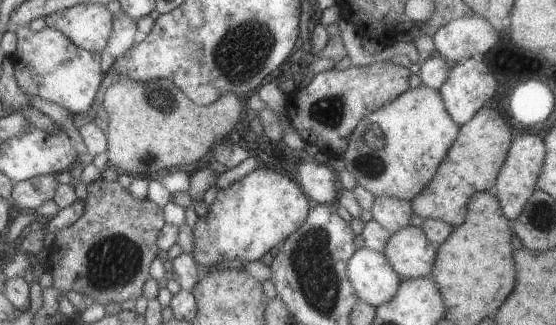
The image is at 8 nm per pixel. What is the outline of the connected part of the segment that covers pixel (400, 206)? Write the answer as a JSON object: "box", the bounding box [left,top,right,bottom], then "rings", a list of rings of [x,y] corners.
{"box":[370,197,414,233],"rings":[[[377,197],[370,211],[373,219],[391,233],[410,226],[414,213],[411,201],[396,197]]]}

